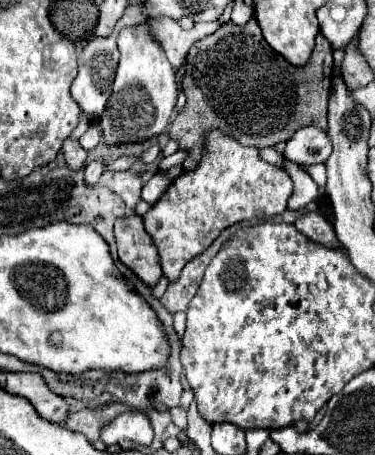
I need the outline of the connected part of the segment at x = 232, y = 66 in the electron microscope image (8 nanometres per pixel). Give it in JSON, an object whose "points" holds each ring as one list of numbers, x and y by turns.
{"points":[[254,17,242,27,224,23,216,33,194,43,184,67,182,89,186,105,170,127,170,137,180,141,180,149,188,149,188,159,182,167,186,171,198,167,204,155,206,133,214,129,240,145,256,149,288,141,306,125,316,125,326,131,326,107,332,87,330,63,332,47,318,35,308,63,302,67,292,65,264,41]]}

